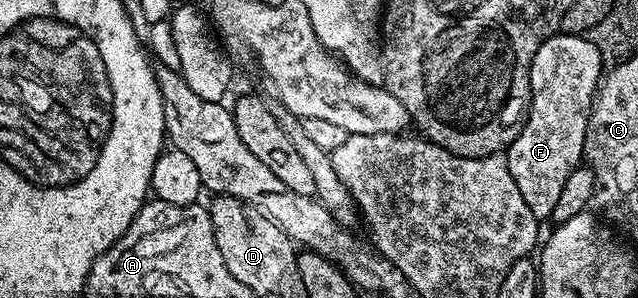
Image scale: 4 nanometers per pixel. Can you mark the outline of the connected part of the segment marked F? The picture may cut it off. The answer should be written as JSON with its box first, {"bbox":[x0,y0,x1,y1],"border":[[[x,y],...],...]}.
{"bbox":[506,33,602,221],"border":[[[557,33],[544,40],[530,65],[532,99],[524,128],[506,152],[508,168],[537,221],[551,220],[566,177],[581,166],[588,118],[602,79],[598,49],[584,35]]]}

